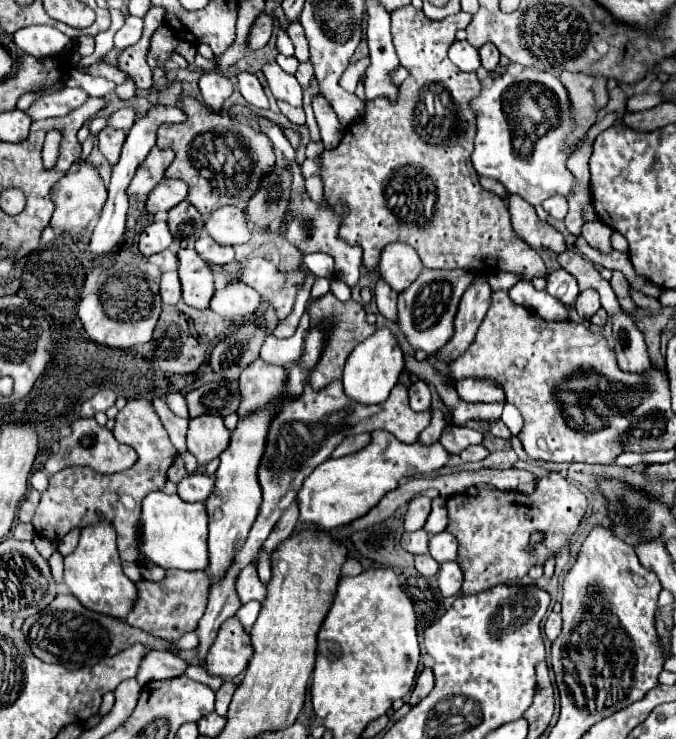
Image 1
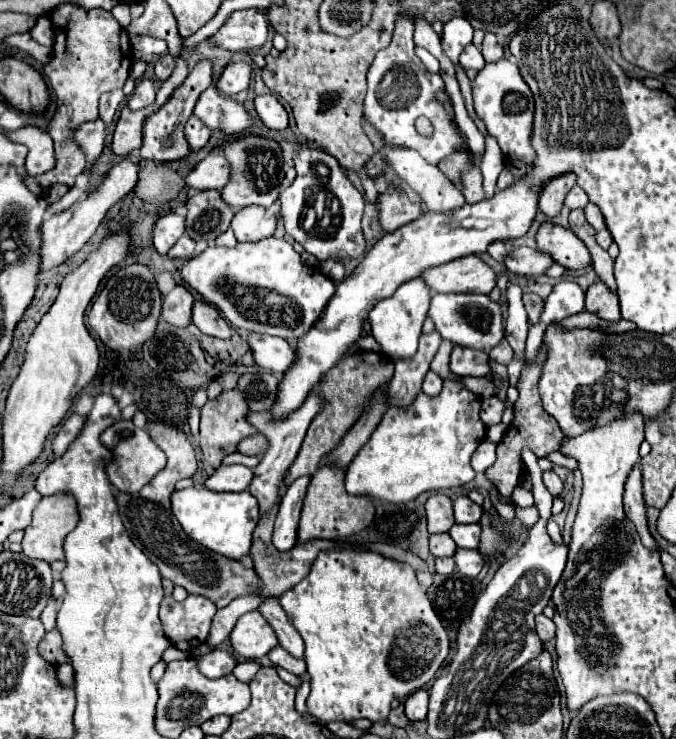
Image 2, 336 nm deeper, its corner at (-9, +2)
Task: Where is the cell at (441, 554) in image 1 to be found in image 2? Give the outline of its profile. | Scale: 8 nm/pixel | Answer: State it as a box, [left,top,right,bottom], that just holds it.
[448,523,480,549]

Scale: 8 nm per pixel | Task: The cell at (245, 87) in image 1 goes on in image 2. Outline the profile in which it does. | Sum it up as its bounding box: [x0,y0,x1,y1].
[254,95,288,131]

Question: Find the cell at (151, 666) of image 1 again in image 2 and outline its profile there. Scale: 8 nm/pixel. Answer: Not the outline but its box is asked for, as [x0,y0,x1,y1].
[196,649,238,679]

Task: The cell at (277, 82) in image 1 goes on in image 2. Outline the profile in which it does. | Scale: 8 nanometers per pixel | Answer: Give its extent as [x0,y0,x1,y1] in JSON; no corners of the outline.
[212,9,268,53]

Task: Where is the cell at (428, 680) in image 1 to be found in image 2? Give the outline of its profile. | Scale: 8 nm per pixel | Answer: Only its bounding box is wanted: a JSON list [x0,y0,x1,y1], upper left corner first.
[404,689,428,721]

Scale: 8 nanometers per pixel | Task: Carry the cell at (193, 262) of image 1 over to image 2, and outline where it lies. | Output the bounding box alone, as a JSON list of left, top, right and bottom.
[192,303,232,339]

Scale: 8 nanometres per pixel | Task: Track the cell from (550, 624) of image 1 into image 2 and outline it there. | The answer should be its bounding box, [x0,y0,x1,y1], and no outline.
[536,615,556,641]

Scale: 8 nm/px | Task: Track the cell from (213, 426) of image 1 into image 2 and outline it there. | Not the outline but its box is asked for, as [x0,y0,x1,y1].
[200,389,254,469]

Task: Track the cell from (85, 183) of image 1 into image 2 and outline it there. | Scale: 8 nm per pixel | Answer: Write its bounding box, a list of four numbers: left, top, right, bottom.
[76,117,106,163]

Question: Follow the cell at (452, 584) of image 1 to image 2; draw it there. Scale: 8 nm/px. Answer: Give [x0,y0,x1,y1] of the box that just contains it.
[456,549,484,577]

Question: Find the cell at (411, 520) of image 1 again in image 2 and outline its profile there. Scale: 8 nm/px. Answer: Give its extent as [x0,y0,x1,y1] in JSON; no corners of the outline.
[426,493,456,533]

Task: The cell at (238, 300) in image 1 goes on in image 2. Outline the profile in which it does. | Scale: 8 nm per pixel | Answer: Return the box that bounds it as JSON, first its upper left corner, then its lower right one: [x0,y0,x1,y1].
[248,333,296,375]

